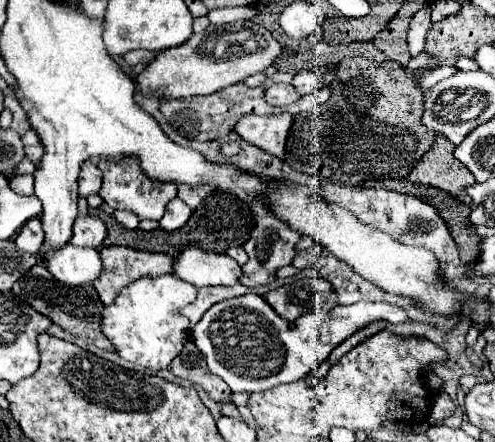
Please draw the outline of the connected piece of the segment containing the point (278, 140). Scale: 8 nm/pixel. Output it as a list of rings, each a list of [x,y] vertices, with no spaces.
[[[288,112],[272,114],[272,116],[248,114],[248,116],[242,116],[242,120],[238,120],[234,130],[242,140],[250,142],[252,146],[258,146],[272,156],[284,158],[284,146],[286,146],[292,120],[294,116]]]

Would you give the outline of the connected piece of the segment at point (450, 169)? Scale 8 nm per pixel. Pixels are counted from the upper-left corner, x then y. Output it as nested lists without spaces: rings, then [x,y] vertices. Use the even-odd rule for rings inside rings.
[[[436,136],[434,146],[422,156],[422,160],[410,172],[408,180],[414,184],[440,188],[444,192],[450,192],[464,204],[470,204],[472,200],[466,194],[466,188],[472,186],[476,180],[468,172],[468,168],[454,158],[452,152],[454,144],[450,144],[450,140],[444,136]]]

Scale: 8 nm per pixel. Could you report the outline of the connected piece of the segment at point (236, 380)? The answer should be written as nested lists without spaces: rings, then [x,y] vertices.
[[[246,294],[214,304],[192,328],[190,340],[208,360],[210,372],[220,376],[232,392],[262,392],[276,384],[292,384],[306,378],[330,352],[346,338],[376,320],[390,324],[406,322],[402,308],[386,302],[362,300],[350,306],[338,306],[330,312],[308,312],[294,322],[280,318],[258,294]]]

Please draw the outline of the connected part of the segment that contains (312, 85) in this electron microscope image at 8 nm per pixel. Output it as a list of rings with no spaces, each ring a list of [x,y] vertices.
[[[302,70],[302,72],[298,72],[298,74],[294,76],[292,84],[296,86],[296,90],[298,90],[302,96],[306,96],[306,94],[316,92],[316,90],[322,86],[322,76],[316,74],[316,72],[312,72],[312,70]]]

